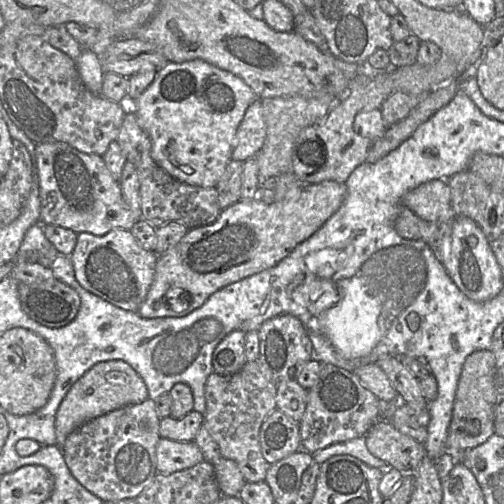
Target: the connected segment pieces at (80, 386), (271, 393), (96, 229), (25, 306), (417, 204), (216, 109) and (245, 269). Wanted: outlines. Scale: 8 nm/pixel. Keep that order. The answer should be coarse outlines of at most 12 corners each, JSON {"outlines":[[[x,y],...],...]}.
{"outlines":[[[123,360],[97,363],[71,386],[56,445],[83,423],[148,398]],[[257,361],[212,372],[203,426],[246,482],[265,480],[260,428],[277,383]],[[36,145],[42,225],[139,220],[101,155]],[[58,279],[19,282],[23,311],[50,328],[69,324],[81,305]],[[445,179],[407,192],[403,206],[427,222],[452,221]],[[203,60],[158,69],[132,103],[154,161],[216,187],[258,100]],[[345,183],[241,200],[158,256],[137,313],[183,317],[278,264]]]}

